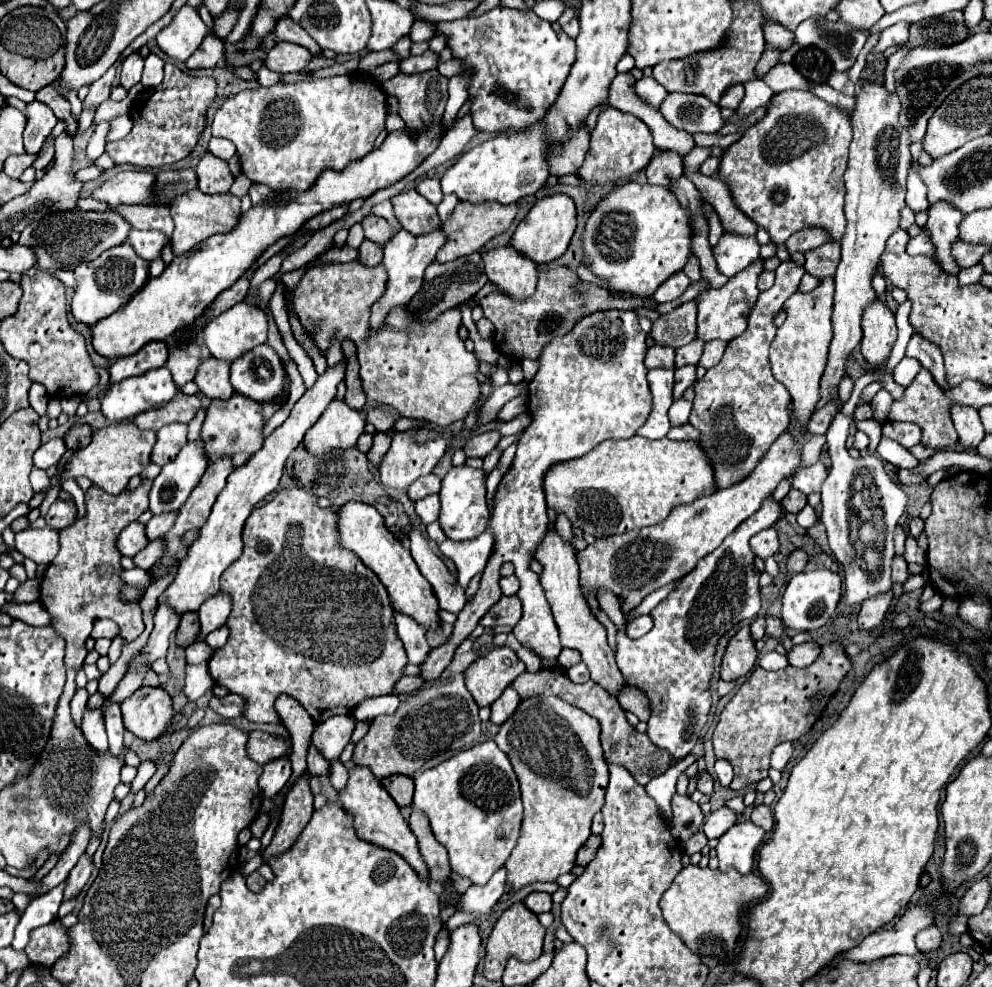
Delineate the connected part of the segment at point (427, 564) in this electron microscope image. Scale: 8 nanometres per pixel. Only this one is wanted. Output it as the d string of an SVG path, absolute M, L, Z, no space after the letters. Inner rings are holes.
M413 524L409 538L411 538L411 554L413 554L421 574L433 586L433 590L439 598L439 606L447 612L459 614L467 602L465 590L459 588L459 584L451 578L449 570L445 568L443 560L427 546L427 540L419 532L419 524Z

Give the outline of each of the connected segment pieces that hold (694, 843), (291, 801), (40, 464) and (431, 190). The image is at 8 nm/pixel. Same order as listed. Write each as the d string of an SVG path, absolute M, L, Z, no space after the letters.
M697 832L693 834L687 842L685 842L685 854L695 854L695 852L701 852L703 848L707 846L707 836L703 832Z
M307 774L299 778L293 788L287 792L283 810L281 810L281 822L275 830L275 836L271 844L263 850L263 862L267 864L269 858L285 854L297 840L297 836L307 826L311 814L313 814L313 794L309 792Z
M51 438L45 444L41 444L39 450L33 454L33 464L37 468L47 470L49 466L55 466L61 460L65 450L67 450L67 446L65 446L63 438Z
M423 178L421 182L419 182L419 186L417 186L417 192L421 194L421 196L425 196L431 204L435 204L435 206L439 206L439 202L441 202L441 198L443 198L443 192L441 192L441 184L439 184L439 180L435 180L435 178Z

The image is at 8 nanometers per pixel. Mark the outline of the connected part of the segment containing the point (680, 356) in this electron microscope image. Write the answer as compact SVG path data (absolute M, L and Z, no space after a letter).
M693 340L691 344L675 350L677 356L675 356L675 366L685 366L685 364L697 364L701 354L703 354L703 348L705 348L705 342L703 340Z

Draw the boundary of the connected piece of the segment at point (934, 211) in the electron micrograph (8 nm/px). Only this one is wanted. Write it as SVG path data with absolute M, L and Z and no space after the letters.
M935 202L929 208L929 220L927 228L931 232L931 240L937 250L937 262L947 274L959 274L959 266L955 264L955 258L951 256L951 244L957 240L957 226L963 220L963 214L959 208L955 208L949 202Z

